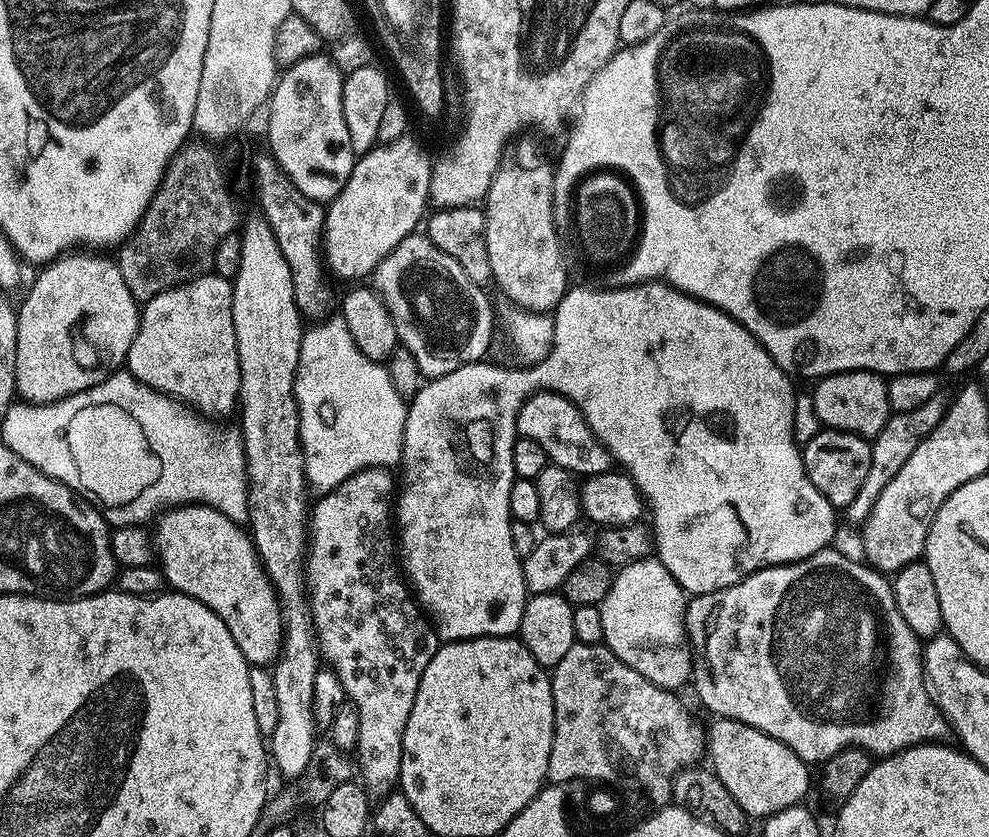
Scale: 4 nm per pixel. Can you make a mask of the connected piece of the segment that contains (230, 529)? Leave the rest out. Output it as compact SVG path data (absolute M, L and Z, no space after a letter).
M205 504L169 508L159 513L155 524L154 552L165 581L175 591L185 592L210 606L210 610L226 622L230 638L238 642L238 650L242 650L249 665L271 665L284 644L284 616L280 613L280 599L263 570L251 535L226 518L226 514Z

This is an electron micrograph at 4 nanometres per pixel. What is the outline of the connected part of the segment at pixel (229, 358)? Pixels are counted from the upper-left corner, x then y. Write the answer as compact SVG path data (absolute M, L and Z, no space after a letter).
M209 274L147 300L140 314L138 334L126 361L127 371L132 373L132 377L139 384L172 397L205 417L228 416L231 412L233 415L240 402L240 354L234 332L232 286L233 281Z

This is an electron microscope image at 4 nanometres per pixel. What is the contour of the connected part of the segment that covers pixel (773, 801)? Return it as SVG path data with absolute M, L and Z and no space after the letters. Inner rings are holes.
M716 718L711 722L706 728L706 756L712 759L711 771L734 794L734 802L742 806L745 817L767 818L805 799L810 768L790 746L737 720Z

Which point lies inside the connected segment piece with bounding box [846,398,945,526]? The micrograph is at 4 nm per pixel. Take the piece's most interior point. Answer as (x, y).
(904, 431)

